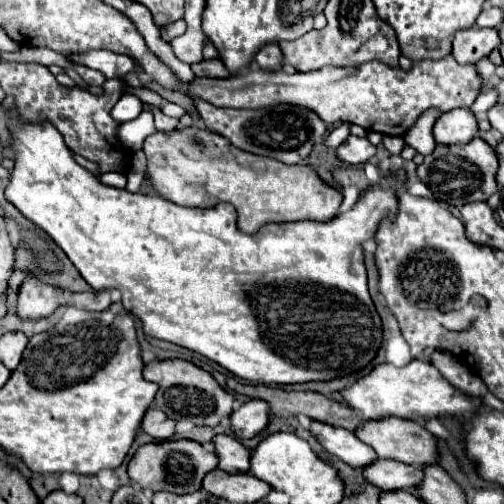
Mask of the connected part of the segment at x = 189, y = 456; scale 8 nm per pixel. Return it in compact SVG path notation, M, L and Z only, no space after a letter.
M165 440L139 446L133 460L129 462L129 478L139 488L167 490L173 494L191 494L201 488L201 482L209 470L217 468L217 454L205 450L193 440Z

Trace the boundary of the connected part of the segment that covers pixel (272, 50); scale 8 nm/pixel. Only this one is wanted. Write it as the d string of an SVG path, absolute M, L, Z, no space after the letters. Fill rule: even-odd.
M277 44L263 46L263 50L259 50L259 54L255 54L255 60L257 60L259 68L263 68L263 70L279 70L281 62L283 62L283 52Z

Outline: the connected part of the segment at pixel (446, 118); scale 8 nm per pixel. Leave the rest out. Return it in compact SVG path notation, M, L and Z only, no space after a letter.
M455 108L437 118L433 136L437 144L467 144L479 132L477 118L469 108Z

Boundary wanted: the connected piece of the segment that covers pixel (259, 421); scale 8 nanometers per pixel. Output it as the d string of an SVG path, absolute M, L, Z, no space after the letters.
M249 400L231 414L231 426L239 438L253 438L269 424L271 410L263 400Z

